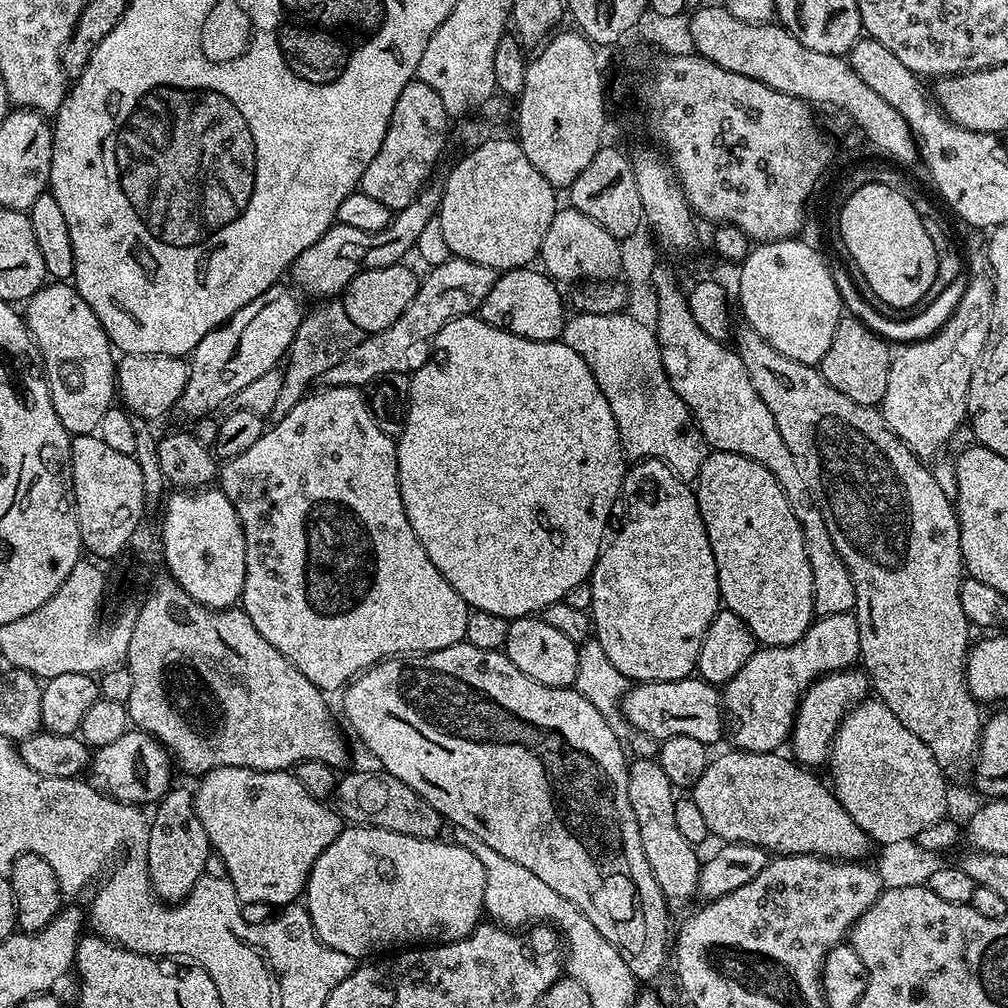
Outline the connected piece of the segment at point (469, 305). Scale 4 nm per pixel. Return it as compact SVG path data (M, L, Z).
M455 258L442 262L433 267L428 277L420 280L420 289L414 294L410 306L394 318L386 330L365 335L338 362L338 366L330 366L322 377L325 385L334 388L355 388L357 386L371 385L373 380L386 374L402 372L405 374L419 370L428 361L432 339L450 322L459 316L473 315L479 309L480 303L490 294L490 286L494 286L498 272L490 266L478 266L478 262L457 260Z

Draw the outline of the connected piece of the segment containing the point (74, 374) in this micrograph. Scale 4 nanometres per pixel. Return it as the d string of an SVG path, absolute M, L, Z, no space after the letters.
M48 282L38 289L26 301L26 323L31 332L36 348L44 365L44 376L48 380L48 389L52 392L54 410L62 422L62 426L72 436L86 436L95 433L98 422L102 422L102 414L113 407L113 398L117 395L116 383L117 357L114 355L111 340L108 339L102 322L98 322L98 314L90 310L86 298L68 282Z

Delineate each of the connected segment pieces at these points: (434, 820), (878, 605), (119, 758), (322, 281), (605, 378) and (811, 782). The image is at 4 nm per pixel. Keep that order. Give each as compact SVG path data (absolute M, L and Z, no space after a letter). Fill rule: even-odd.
M348 772L337 779L334 793L334 807L349 825L365 828L394 830L407 836L418 836L435 840L446 827L446 821L426 798L422 798L406 782L394 778L388 772ZM336 800L336 801L335 801Z
M740 322L731 329L731 343L734 345L736 353L742 358L742 366L746 366L746 374L750 374L750 382L754 382L754 390L758 390L758 398L766 402L766 410L774 414L774 422L778 422L778 432L782 434L782 442L794 454L798 462L798 470L802 470L802 478L810 486L813 496L816 497L824 521L826 530L830 530L830 542L834 542L834 550L846 562L846 570L850 570L850 578L854 582L856 591L855 614L858 622L858 638L860 639L860 658L859 663L863 671L867 672L870 681L870 688L887 708L894 710L898 722L910 730L919 738L925 746L934 754L934 758L940 763L940 767L945 773L969 771L974 757L980 747L980 733L982 731L982 715L980 716L981 705L972 697L972 691L968 689L968 650L970 639L968 631L970 625L966 614L962 610L962 598L960 597L960 581L965 579L966 569L962 550L960 549L960 523L956 517L953 497L942 492L938 482L932 477L931 467L923 468L921 457L905 446L894 433L888 428L883 415L873 406L862 406L852 399L846 398L846 394L838 394L830 382L813 365L799 364L794 358L786 358L770 342L762 339L756 331L746 322Z
M139 730L126 731L110 746L95 749L90 760L90 772L104 783L102 788L107 795L137 806L151 805L168 793L174 784L172 768L174 761L164 743Z
M425 187L420 195L410 202L410 206L399 209L389 220L388 227L382 230L354 230L354 226L339 222L333 224L326 230L326 234L322 234L322 238L318 238L318 242L314 242L314 246L298 254L290 269L290 277L292 276L293 280L291 283L305 297L336 298L360 272L368 268L401 263L405 259L404 255L415 249L426 222L438 215L441 189L432 187Z
M621 310L610 314L576 312L569 315L564 321L563 342L580 355L586 366L590 366L590 374L594 374L598 390L606 394L606 402L610 402L610 414L614 414L625 457L636 462L645 458L656 458L661 455L660 447L663 444L672 444L670 463L673 472L685 482L695 481L706 455L706 441L699 431L690 427L688 408L664 375L664 363L660 361L660 344L656 340L655 331L626 313L627 311Z
M731 750L732 752L724 752L720 757L709 759L706 770L702 774L702 778L698 778L698 782L693 784L690 789L690 798L698 806L698 810L702 813L702 818L706 818L706 826L709 833L713 837L721 836L719 839L724 842L739 842L742 844L756 844L758 847L767 850L772 854L783 854L786 856L797 856L798 854L806 854L811 852L813 856L826 856L837 860L855 860L863 857L863 852L870 845L870 837L858 827L850 818L850 814L846 814L846 810L838 802L836 793L832 791L827 783L824 784L815 776L815 771L809 770L805 765L797 762L795 759L780 756L779 751L774 752L741 752L739 750Z

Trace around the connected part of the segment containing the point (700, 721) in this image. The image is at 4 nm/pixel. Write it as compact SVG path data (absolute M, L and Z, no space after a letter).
M699 678L687 680L657 680L636 682L625 692L622 701L624 716L640 732L656 736L657 741L671 736L698 738L706 746L712 743L726 728L726 717L722 707L722 696L717 685L708 684Z

